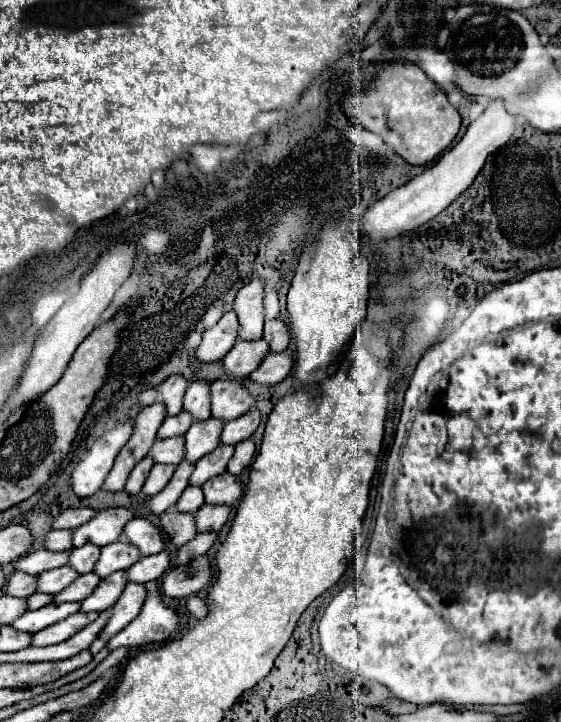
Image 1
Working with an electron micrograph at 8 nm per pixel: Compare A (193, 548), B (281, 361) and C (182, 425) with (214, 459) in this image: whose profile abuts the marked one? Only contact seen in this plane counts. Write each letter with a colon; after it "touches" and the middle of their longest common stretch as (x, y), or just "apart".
A: apart
B: apart
C: apart

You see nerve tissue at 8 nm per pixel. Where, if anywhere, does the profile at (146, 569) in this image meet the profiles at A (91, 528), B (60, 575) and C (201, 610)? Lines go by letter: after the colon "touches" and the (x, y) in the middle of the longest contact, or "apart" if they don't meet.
A: apart
B: apart
C: apart

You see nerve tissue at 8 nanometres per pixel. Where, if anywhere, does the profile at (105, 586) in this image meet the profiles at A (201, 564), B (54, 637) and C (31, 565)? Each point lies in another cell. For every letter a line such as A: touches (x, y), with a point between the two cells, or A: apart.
A: apart
B: touches (88, 611)
C: apart

